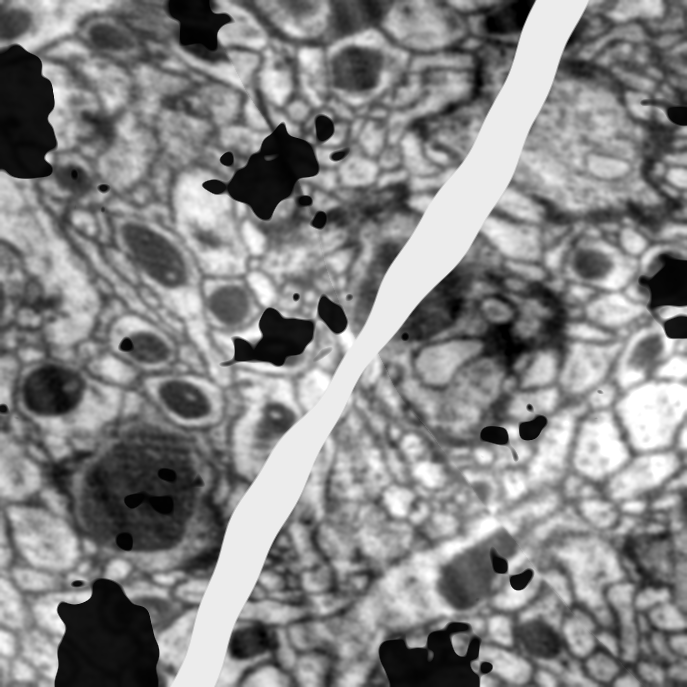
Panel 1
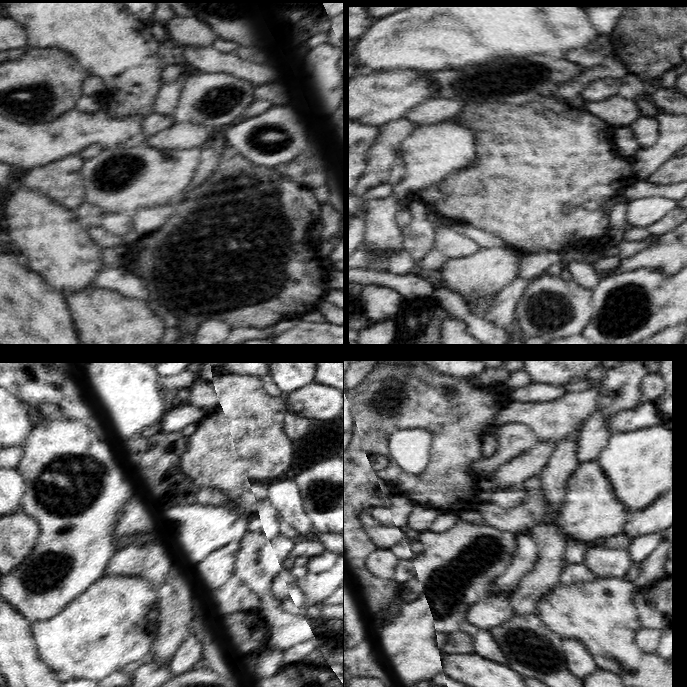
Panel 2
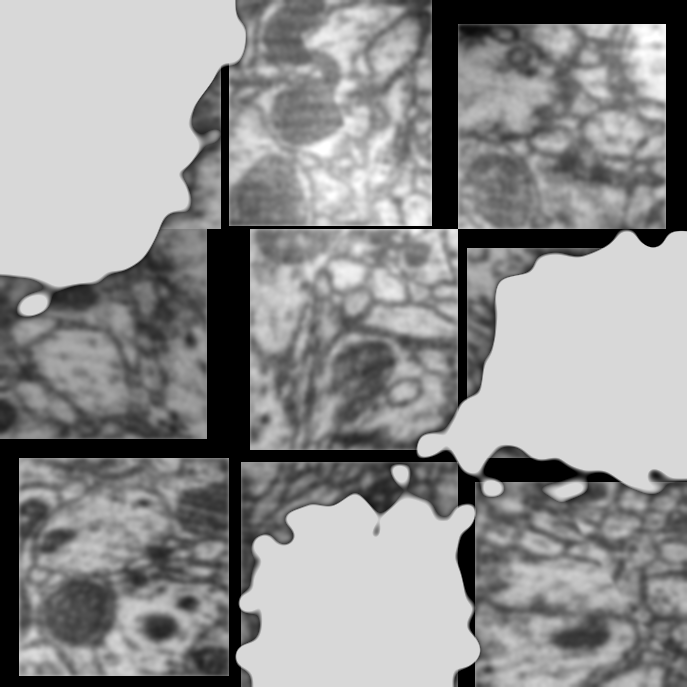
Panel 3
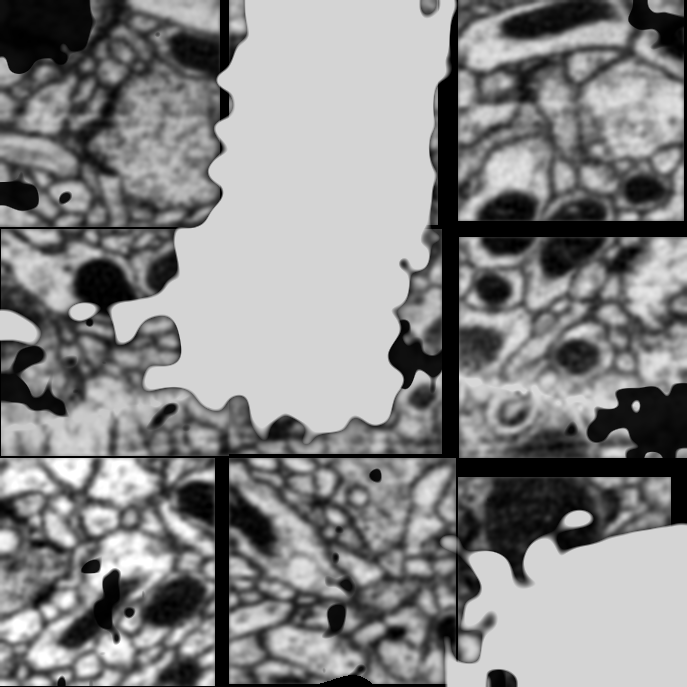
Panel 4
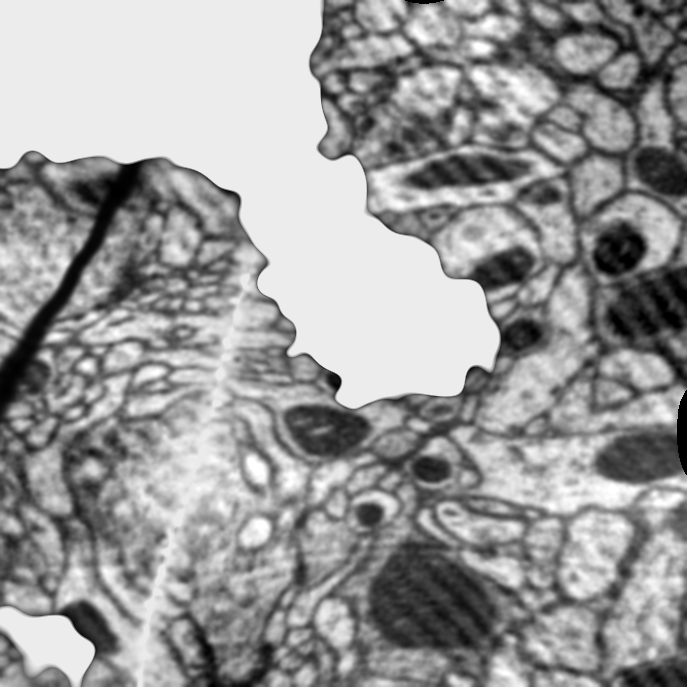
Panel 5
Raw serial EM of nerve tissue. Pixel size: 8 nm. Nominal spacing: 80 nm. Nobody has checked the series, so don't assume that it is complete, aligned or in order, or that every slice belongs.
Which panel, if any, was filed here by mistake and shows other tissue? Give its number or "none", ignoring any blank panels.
3

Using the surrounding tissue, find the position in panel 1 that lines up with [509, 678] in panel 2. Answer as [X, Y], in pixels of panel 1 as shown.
[514, 665]

